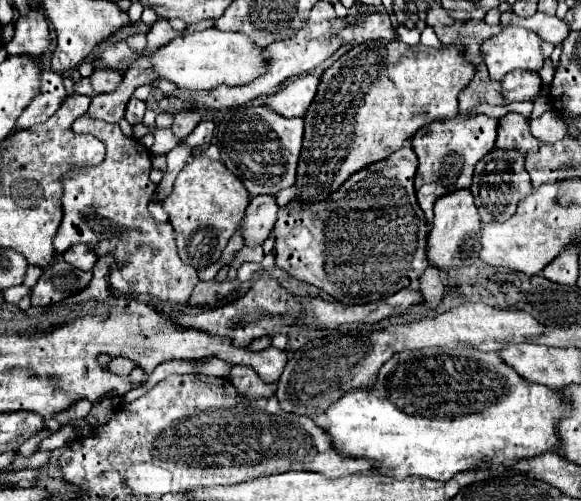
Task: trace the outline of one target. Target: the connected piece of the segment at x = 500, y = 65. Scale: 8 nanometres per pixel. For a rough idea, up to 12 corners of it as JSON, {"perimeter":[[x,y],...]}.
{"perimeter":[[505,27],[481,45],[493,81],[543,67],[541,39]]}

